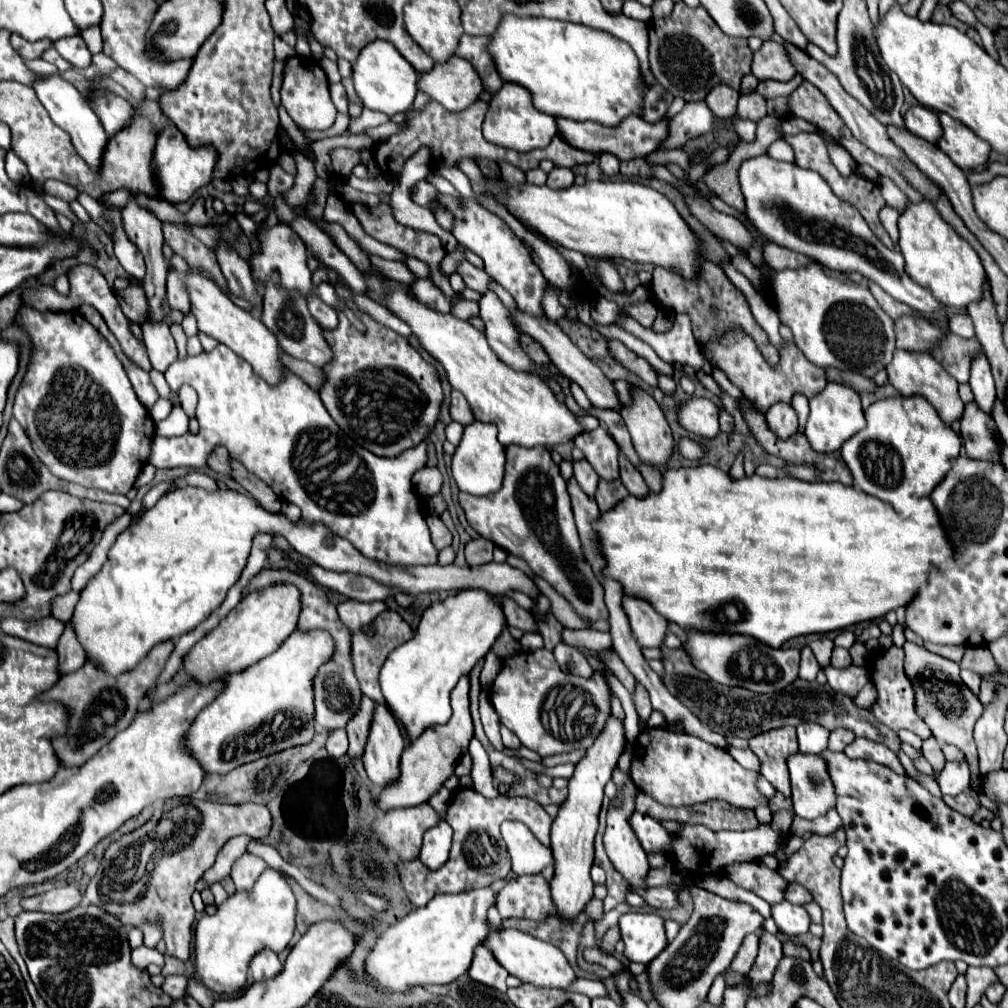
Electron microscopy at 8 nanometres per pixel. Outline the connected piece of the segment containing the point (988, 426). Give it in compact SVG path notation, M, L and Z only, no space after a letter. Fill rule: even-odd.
M974 401L964 407L960 435L964 439L968 457L1000 463L1000 439L994 419L988 413L980 411Z

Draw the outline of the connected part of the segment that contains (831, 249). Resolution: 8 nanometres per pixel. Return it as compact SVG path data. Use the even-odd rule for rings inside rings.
M758 155L758 157L742 161L738 169L738 183L744 195L744 203L746 203L746 217L766 237L768 243L776 243L790 251L802 253L834 271L844 271L844 273L858 271L866 279L878 283L896 301L906 303L920 317L924 317L934 327L940 327L944 333L948 333L948 315L944 313L944 305L938 299L934 299L934 295L928 289L920 287L906 275L904 257L898 251L884 247L884 243L880 243L880 239L876 239L876 235L870 231L864 217L852 205L838 199L828 187L828 183L824 183L824 179L818 177L816 171L802 169L794 163L782 163L782 161L770 159L768 155Z

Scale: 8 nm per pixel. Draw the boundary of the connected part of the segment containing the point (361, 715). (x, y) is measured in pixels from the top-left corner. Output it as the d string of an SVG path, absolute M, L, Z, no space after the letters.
M362 697L362 705L360 711L352 717L352 721L348 723L346 731L348 731L348 739L350 739L350 749L348 749L348 757L352 759L360 759L368 741L368 727L372 723L372 711L376 709L376 703L368 697Z

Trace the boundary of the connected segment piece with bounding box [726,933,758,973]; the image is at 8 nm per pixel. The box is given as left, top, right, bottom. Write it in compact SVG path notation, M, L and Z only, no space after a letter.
M752 933L742 941L740 951L736 953L736 959L732 961L732 965L726 971L736 971L736 973L748 973L754 959L758 955L758 937Z

